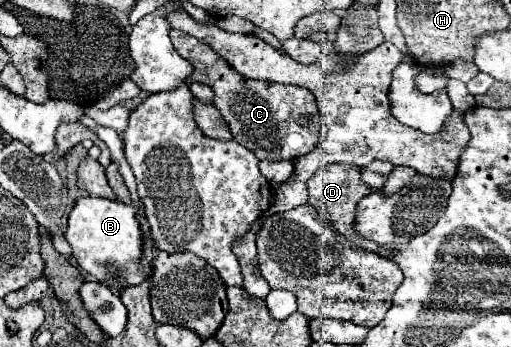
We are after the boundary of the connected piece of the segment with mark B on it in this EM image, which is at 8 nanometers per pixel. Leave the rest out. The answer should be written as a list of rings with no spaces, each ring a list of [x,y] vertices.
[[[85,196],[79,198],[71,210],[69,228],[65,232],[77,264],[89,274],[91,280],[109,286],[117,296],[121,296],[125,288],[145,282],[145,274],[141,272],[143,232],[139,220],[135,218],[135,210],[135,206],[127,206],[117,200]]]

